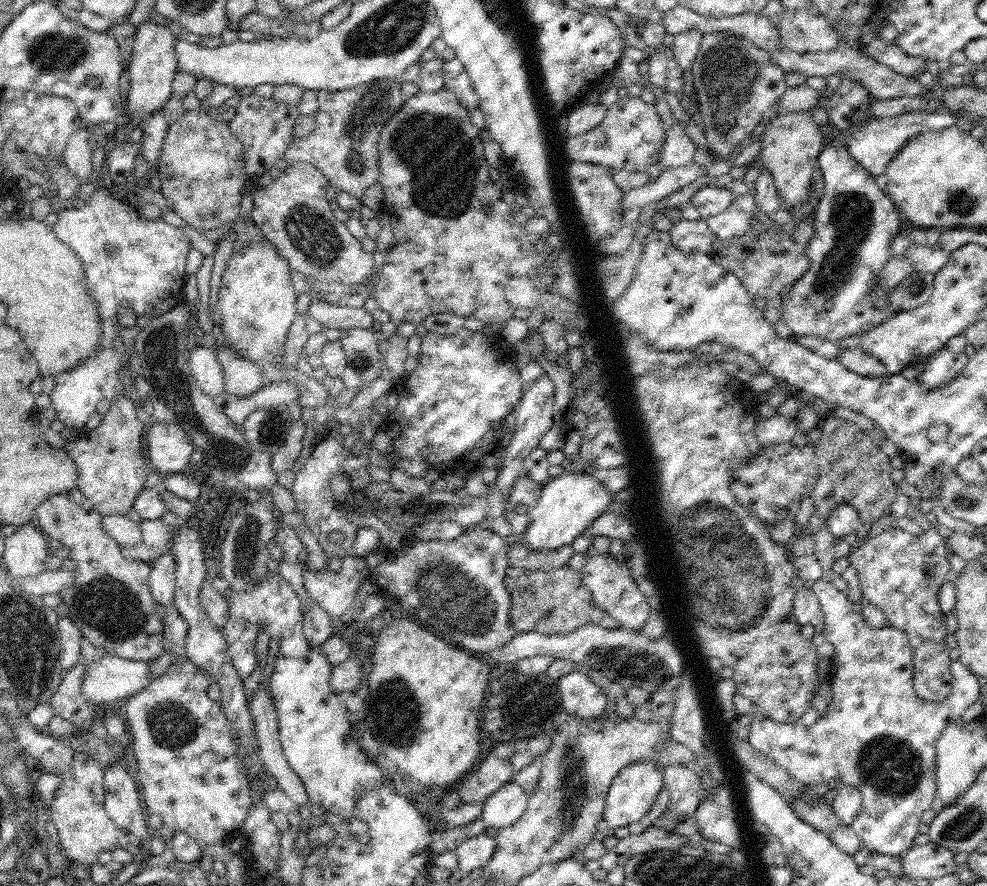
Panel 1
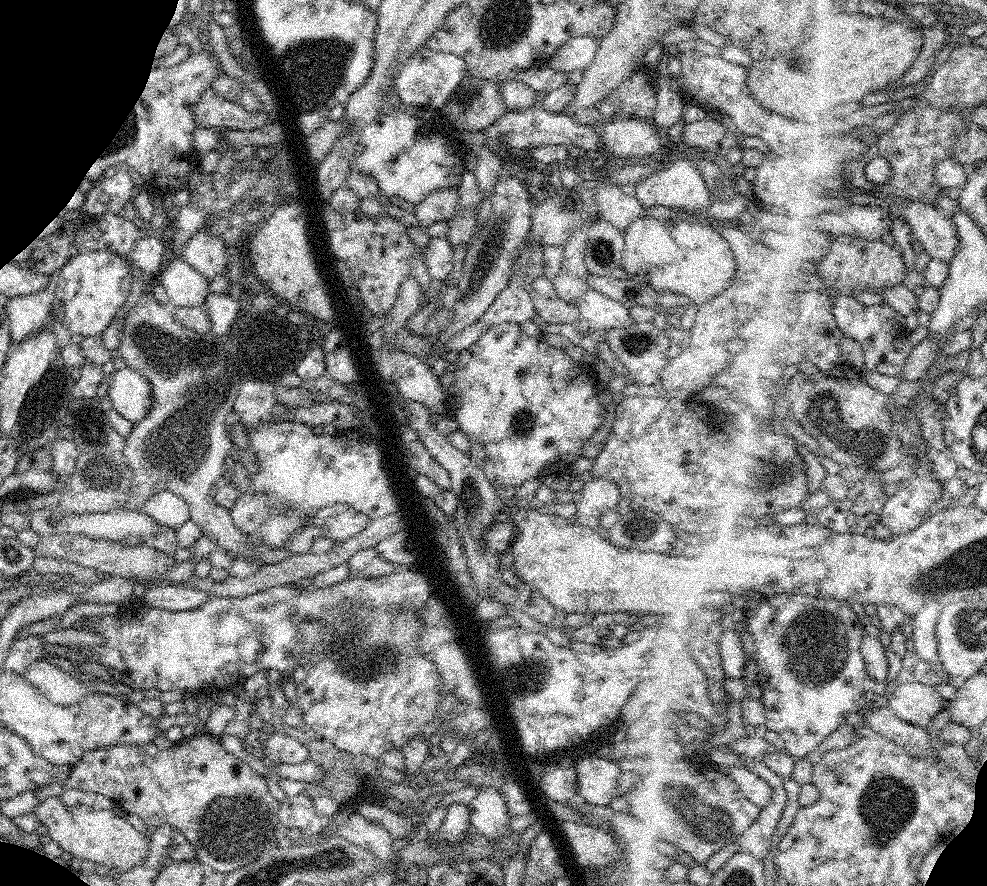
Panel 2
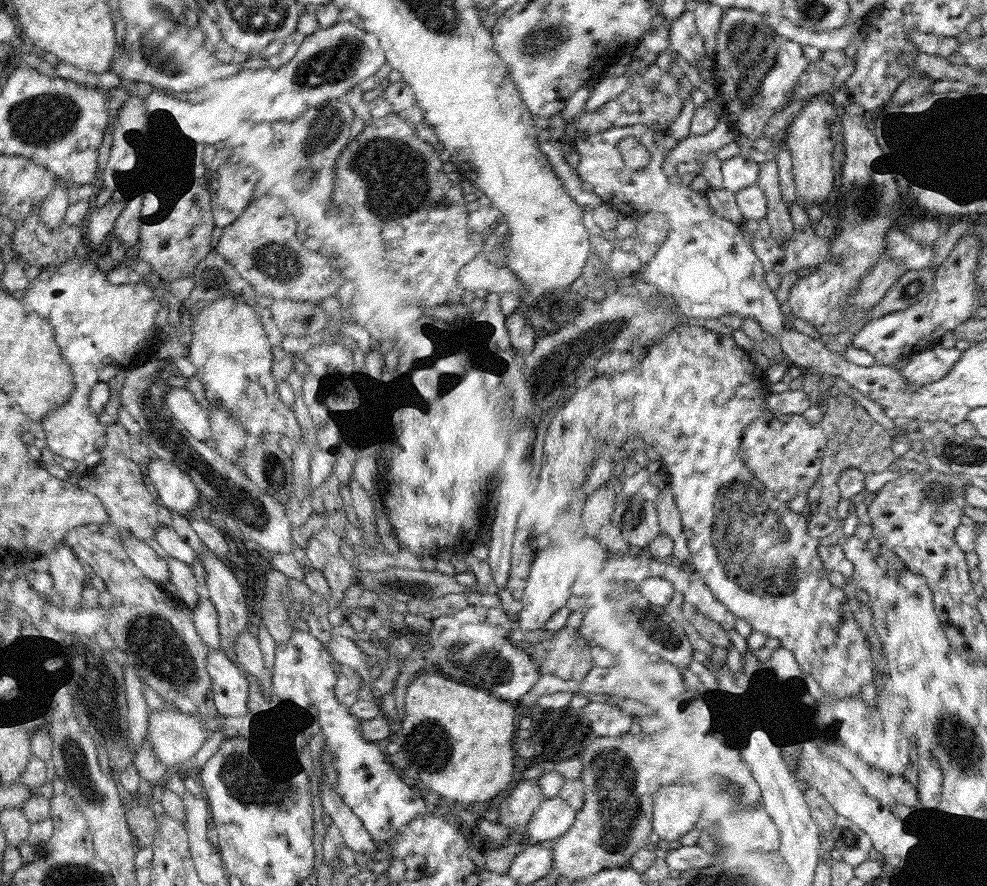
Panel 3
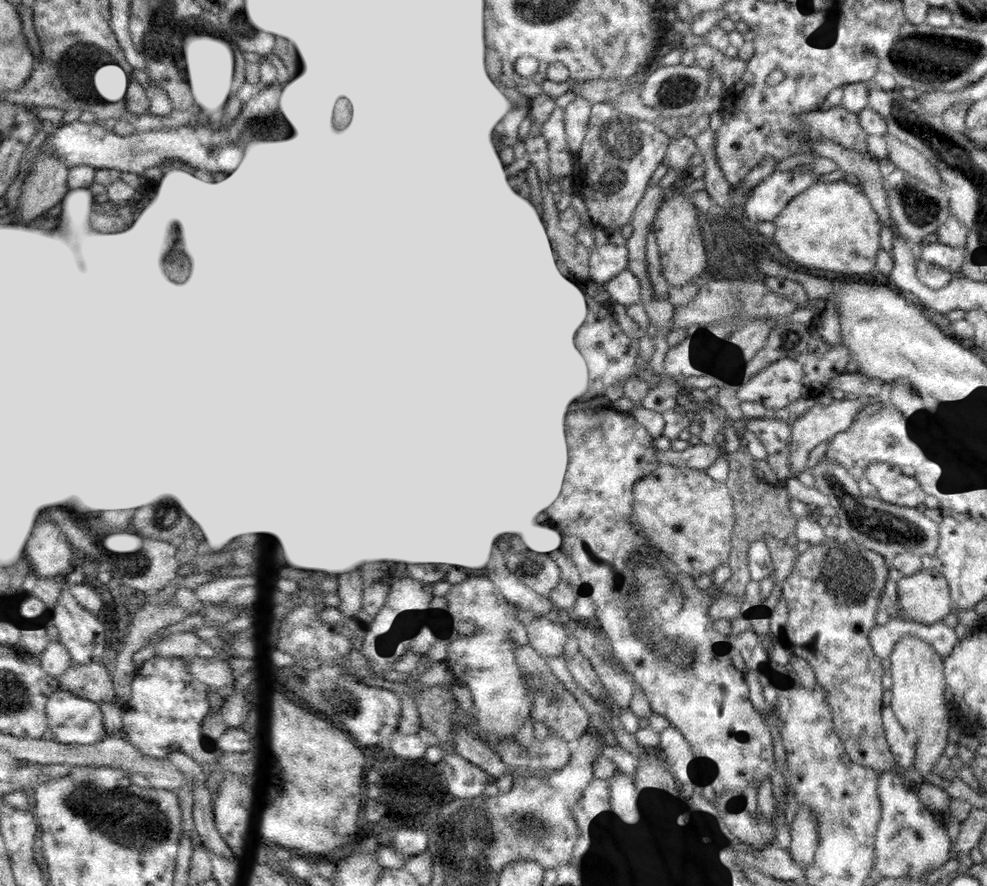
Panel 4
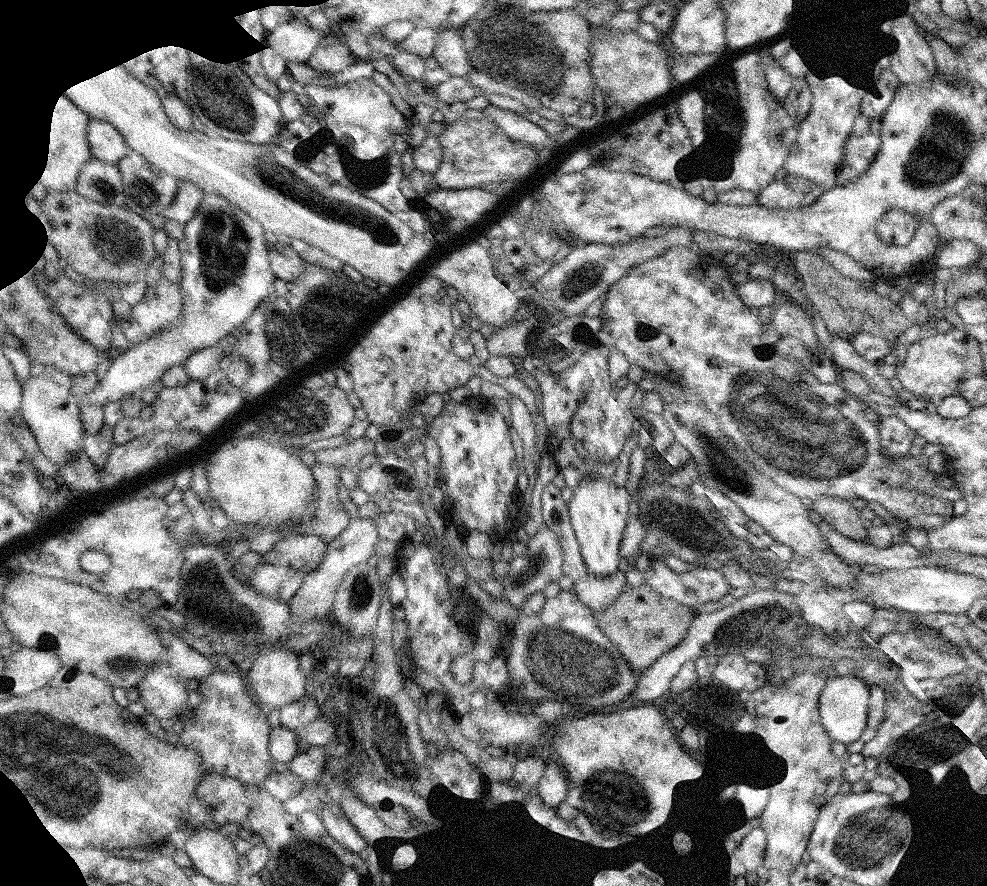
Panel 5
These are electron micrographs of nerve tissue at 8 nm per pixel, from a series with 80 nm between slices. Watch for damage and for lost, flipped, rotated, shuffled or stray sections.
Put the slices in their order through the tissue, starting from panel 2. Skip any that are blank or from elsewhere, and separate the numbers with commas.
2, 4, 3, 1, 5

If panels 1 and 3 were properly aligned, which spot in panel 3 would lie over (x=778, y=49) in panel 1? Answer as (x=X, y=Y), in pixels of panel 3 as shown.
(x=798, y=24)

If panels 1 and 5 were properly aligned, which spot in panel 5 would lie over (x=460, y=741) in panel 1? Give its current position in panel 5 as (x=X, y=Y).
(x=680, y=774)

